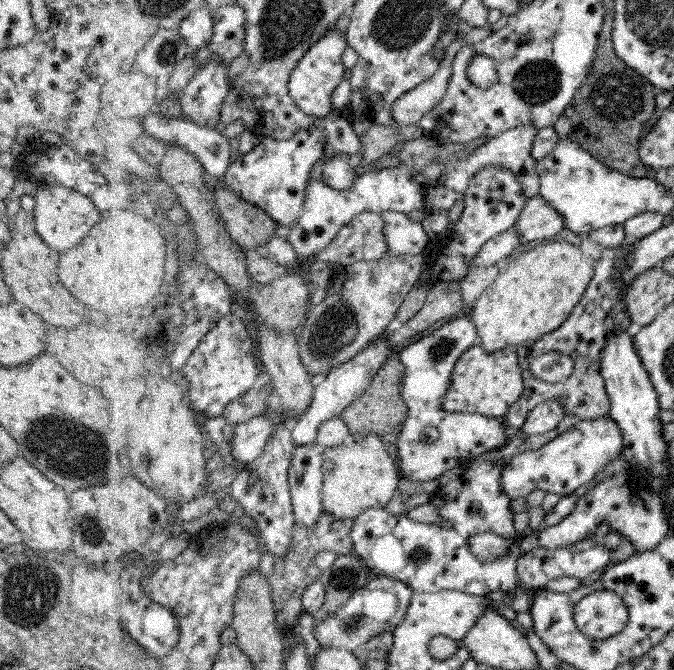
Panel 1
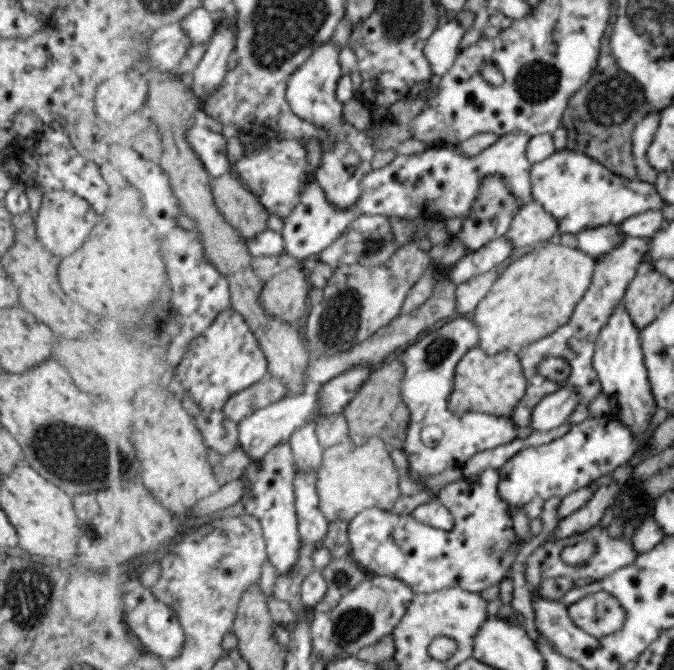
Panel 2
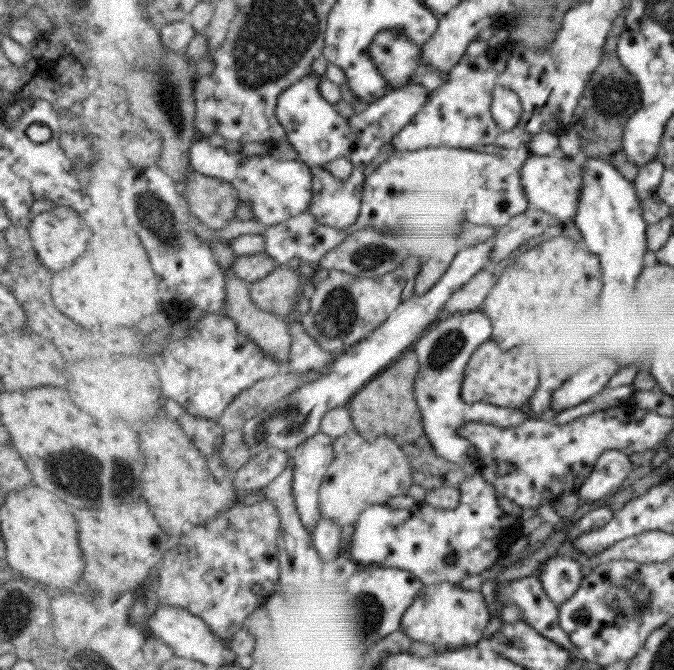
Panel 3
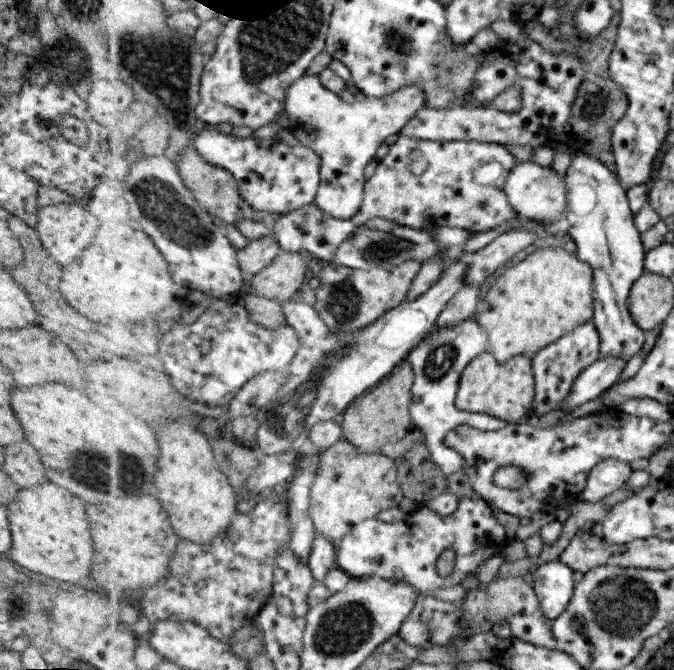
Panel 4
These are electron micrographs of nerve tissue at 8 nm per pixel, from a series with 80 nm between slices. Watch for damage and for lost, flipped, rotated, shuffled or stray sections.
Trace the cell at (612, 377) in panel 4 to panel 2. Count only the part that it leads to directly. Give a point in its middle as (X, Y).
(555, 411)

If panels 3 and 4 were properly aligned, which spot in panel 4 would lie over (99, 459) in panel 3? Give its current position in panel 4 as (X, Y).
(106, 450)

